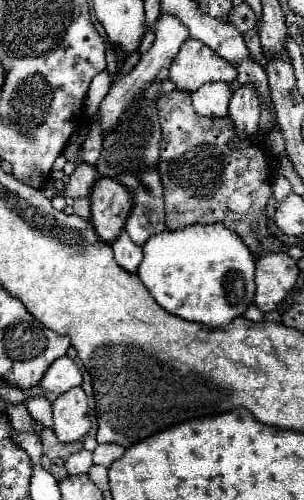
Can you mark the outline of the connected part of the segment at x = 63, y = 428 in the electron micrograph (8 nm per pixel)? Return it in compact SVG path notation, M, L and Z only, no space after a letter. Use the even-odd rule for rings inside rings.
M71 388L53 402L53 430L61 442L75 442L91 428L83 388Z

